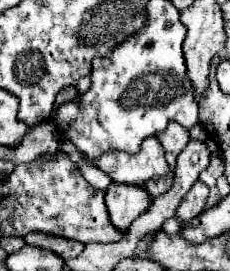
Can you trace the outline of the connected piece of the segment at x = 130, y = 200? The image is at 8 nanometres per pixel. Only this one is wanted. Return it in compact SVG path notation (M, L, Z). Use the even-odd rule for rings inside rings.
M111 183L105 191L105 205L109 211L109 219L115 229L125 231L131 221L147 209L151 199L147 193L143 193L141 185L123 185L123 183Z

